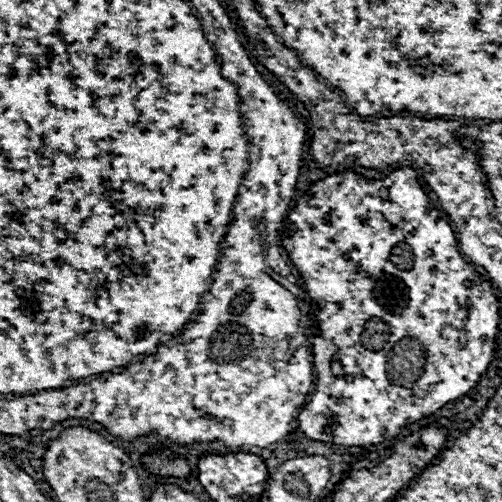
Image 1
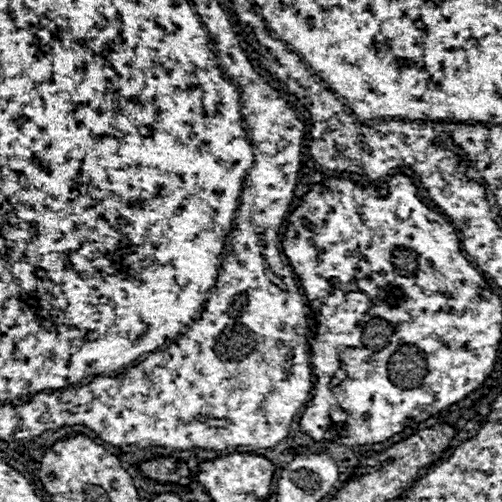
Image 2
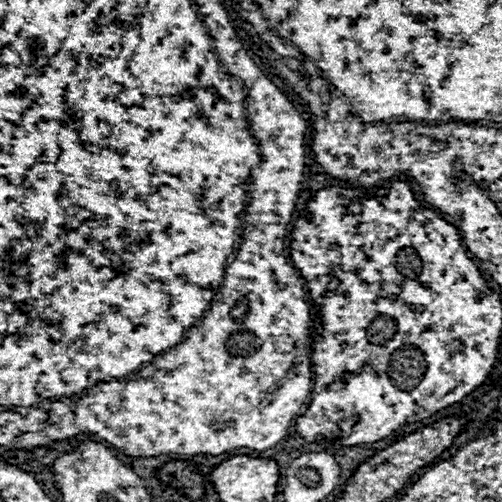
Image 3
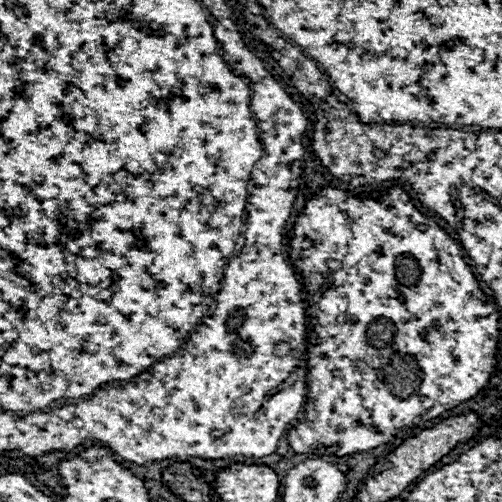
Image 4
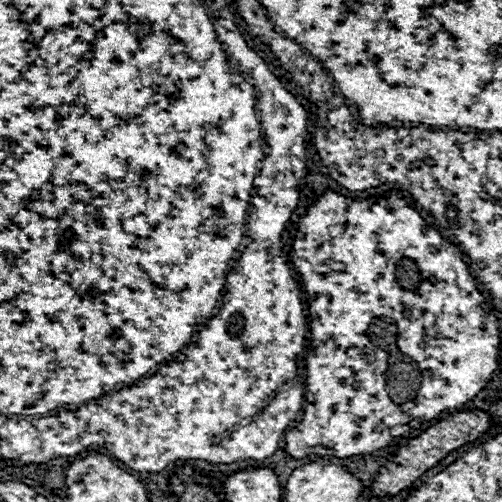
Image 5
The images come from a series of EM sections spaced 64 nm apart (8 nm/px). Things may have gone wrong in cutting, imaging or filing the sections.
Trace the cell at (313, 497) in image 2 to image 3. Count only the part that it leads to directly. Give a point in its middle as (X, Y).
(307, 479)

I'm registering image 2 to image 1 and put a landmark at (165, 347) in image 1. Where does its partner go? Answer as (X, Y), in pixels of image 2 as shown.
(167, 343)

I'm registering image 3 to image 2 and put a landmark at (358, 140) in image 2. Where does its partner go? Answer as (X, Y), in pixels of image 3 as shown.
(360, 141)

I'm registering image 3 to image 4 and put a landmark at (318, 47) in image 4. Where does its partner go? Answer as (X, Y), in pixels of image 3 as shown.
(317, 46)

